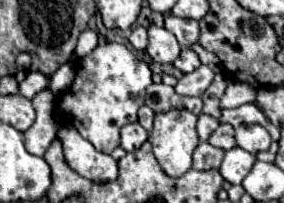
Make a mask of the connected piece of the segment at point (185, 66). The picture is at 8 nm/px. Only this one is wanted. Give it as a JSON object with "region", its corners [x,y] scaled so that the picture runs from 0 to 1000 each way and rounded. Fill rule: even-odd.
{"region":[[[651,236],[651,246],[637,246],[637,266],[630,266],[630,286],[609,305],[637,355],[680,355],[687,335],[701,335],[708,325],[708,305],[701,305],[701,276],[673,246],[673,236]]]}

